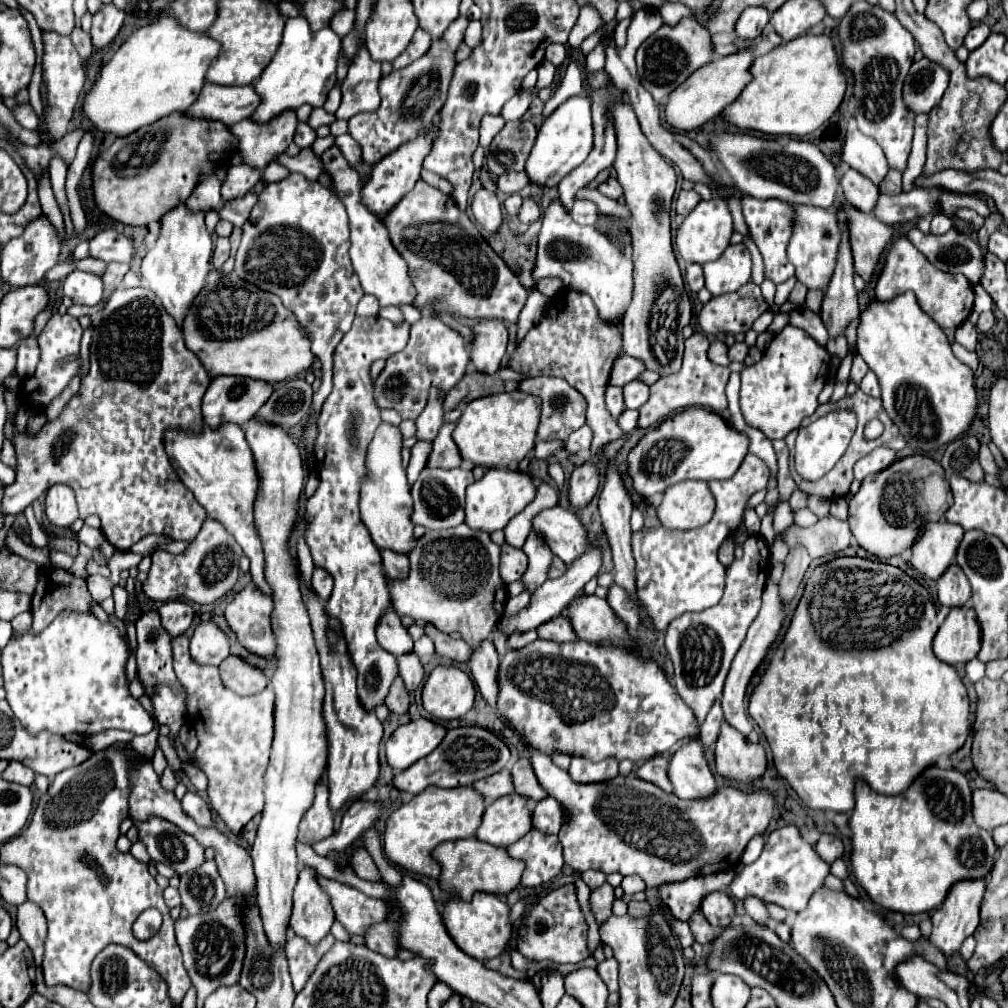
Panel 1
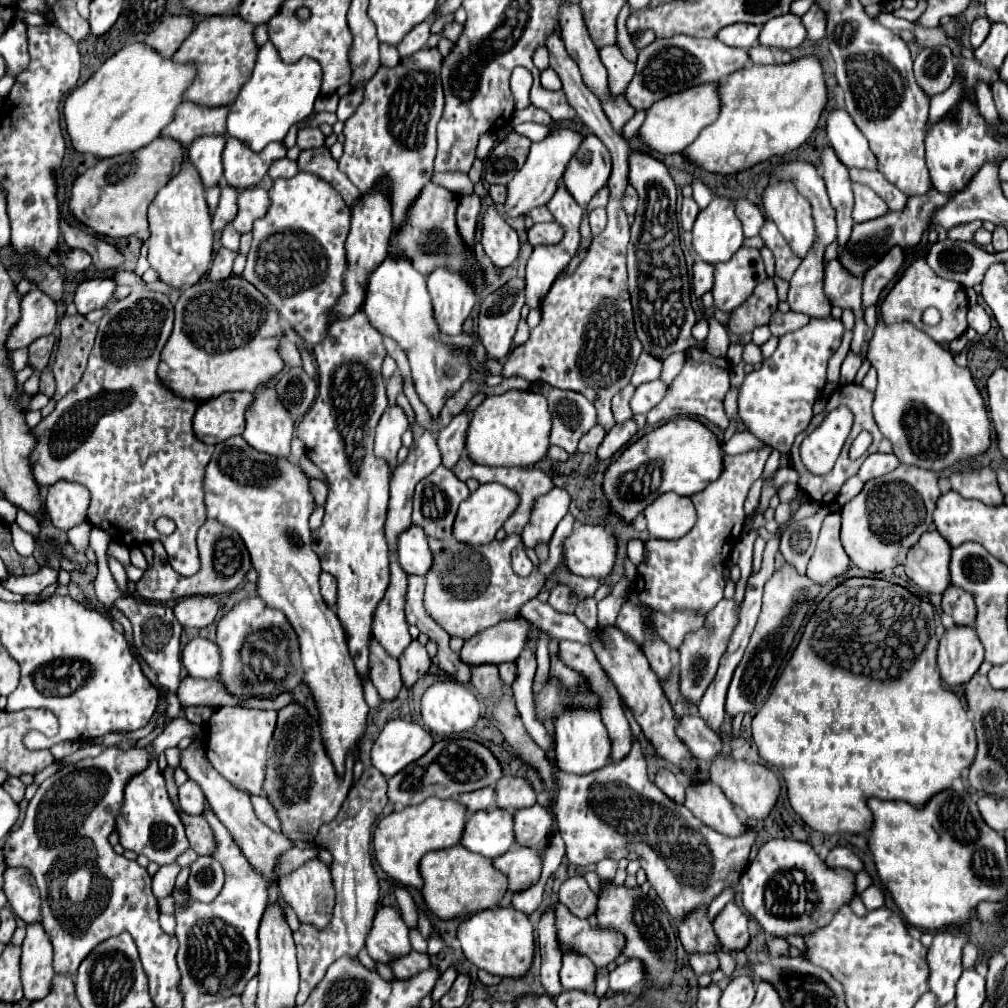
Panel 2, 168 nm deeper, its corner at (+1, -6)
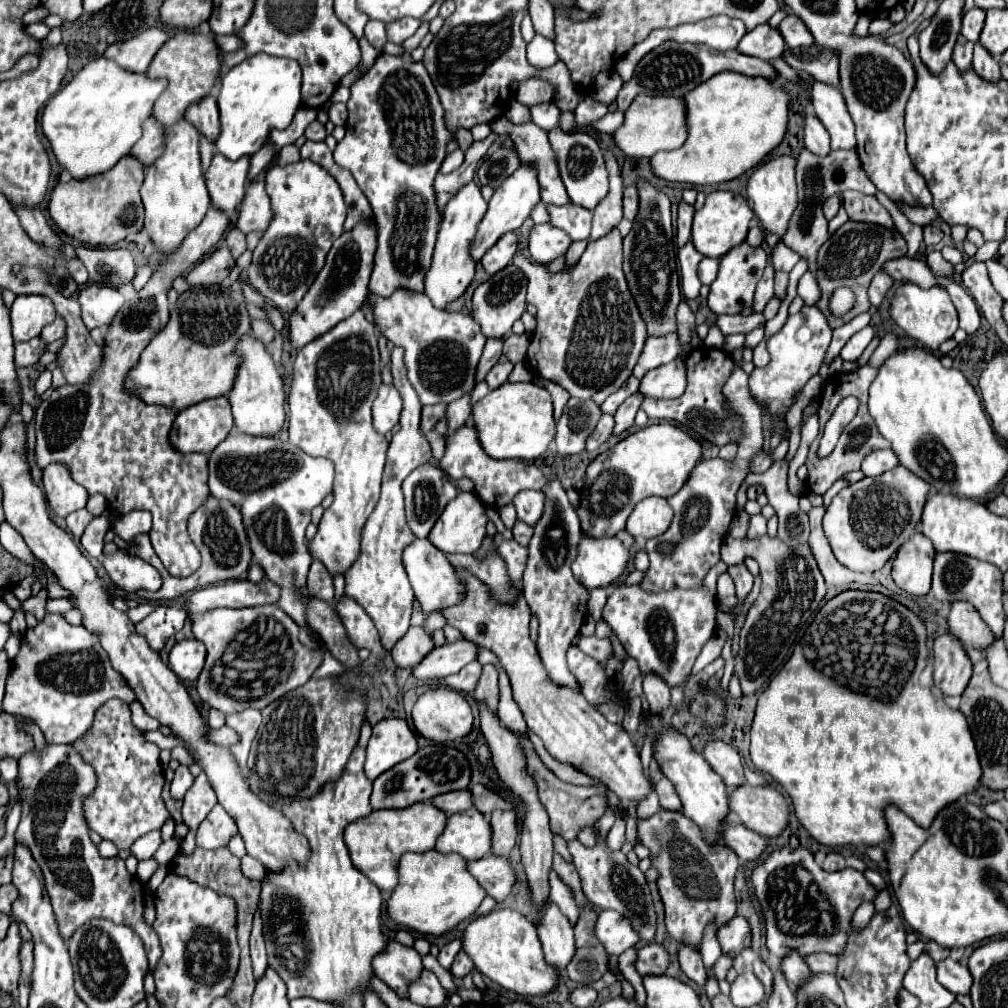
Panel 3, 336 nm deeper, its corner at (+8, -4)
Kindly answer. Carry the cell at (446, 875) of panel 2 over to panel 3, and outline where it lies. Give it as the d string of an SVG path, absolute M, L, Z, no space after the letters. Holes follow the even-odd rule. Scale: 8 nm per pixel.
M437 850L403 854L397 866L399 882L387 900L389 920L417 934L441 936L453 930L459 922L471 918L485 898L485 892L465 870L465 864L463 858L455 858L455 854L437 854Z

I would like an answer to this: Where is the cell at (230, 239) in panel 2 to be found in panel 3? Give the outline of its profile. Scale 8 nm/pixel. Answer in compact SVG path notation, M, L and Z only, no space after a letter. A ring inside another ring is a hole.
M229 230L227 238L225 238L225 244L229 246L233 258L239 258L245 250L247 250L247 242L245 242L245 234L241 230Z

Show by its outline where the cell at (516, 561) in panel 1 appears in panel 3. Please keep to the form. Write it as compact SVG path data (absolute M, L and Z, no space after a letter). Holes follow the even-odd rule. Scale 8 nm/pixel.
M503 540L499 544L499 550L501 550L501 556L505 558L507 562L507 570L509 570L509 576L513 578L513 582L521 582L523 578L523 570L525 570L525 562L527 562L527 548L521 546L519 542L515 540Z

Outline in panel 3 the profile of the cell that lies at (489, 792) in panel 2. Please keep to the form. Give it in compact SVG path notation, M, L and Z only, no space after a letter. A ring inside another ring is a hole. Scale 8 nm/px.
M453 790L449 794L439 794L431 798L431 804L443 810L445 814L455 814L461 810L473 808L473 800L469 798L469 790Z

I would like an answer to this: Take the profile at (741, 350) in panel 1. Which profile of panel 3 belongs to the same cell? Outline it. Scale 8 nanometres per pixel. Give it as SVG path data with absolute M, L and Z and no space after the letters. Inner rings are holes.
M761 342L759 346L755 346L755 350L753 350L753 364L755 364L757 368L759 368L759 366L767 366L769 360L771 360L771 356L769 356L769 352L767 352L765 342Z

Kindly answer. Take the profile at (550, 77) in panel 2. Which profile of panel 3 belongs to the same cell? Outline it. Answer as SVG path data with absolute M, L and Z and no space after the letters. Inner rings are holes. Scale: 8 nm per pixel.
M535 34L535 38L527 44L527 58L533 66L537 68L545 68L551 66L551 62L557 62L557 54L555 54L555 46L549 38Z

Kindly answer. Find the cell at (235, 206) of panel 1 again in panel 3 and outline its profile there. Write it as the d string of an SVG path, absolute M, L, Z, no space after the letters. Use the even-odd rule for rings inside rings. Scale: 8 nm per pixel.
M253 180L247 186L243 204L239 206L239 218L237 218L237 228L241 232L253 232L253 230L267 230L269 222L273 218L269 194L265 190L263 180Z

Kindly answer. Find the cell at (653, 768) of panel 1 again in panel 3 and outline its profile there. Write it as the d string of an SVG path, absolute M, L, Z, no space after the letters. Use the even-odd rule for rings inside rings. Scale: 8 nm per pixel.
M663 778L655 784L655 792L659 794L659 800L661 800L661 806L663 808L669 808L669 810L681 810L681 800L675 792L675 786L671 784L671 780Z

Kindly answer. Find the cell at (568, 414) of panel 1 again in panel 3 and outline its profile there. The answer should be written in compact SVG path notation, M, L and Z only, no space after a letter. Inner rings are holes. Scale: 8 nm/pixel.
M571 398L557 422L557 452L579 454L585 450L585 442L601 418L601 408L593 400Z

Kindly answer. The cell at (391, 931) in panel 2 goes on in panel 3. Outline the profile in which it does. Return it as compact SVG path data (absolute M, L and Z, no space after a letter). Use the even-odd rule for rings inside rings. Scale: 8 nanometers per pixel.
M389 940L385 954L379 954L373 960L377 978L381 978L395 994L403 1000L409 998L409 986L421 976L423 964L417 950L401 946L395 940Z

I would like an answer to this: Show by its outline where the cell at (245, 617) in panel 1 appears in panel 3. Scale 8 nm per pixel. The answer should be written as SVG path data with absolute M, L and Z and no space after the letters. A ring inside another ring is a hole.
M255 606L255 608L241 608L241 610L229 610L229 608L217 608L209 610L203 616L201 614L189 614L191 620L191 632L195 640L203 642L207 648L207 660L205 666L197 678L197 694L199 698L209 704L211 708L221 710L223 714L235 714L243 712L247 708L263 708L265 702L275 702L289 690L295 690L297 686L303 686L315 670L323 662L323 654L327 652L325 644L319 646L319 650L309 650L305 644L299 642L299 626L289 618L279 606Z

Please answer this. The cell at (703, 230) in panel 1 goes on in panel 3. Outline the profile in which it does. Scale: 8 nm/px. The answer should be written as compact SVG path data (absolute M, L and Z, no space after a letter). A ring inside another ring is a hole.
M715 190L715 192L707 194L705 206L695 212L695 218L693 218L693 244L703 256L721 258L733 246L737 246L745 240L745 236L749 232L751 218L753 218L753 208L751 208L747 198L743 198L739 194L735 196L733 192Z

